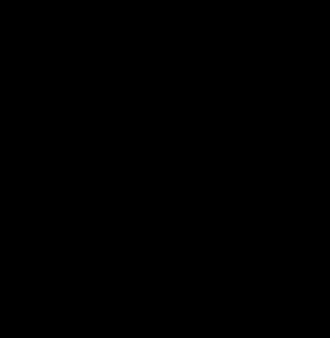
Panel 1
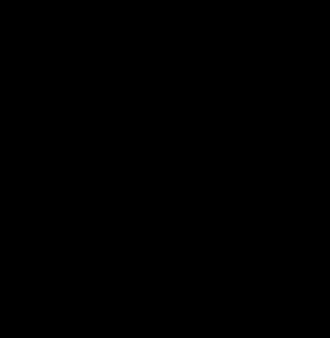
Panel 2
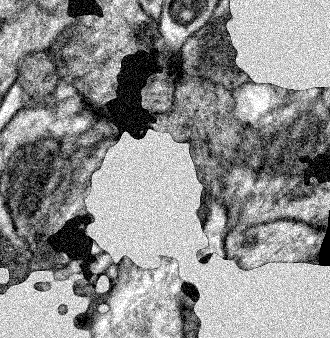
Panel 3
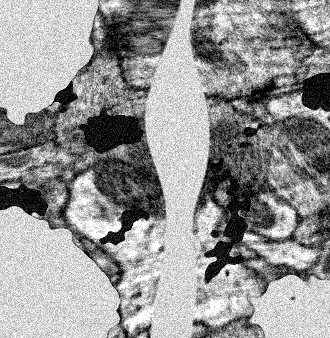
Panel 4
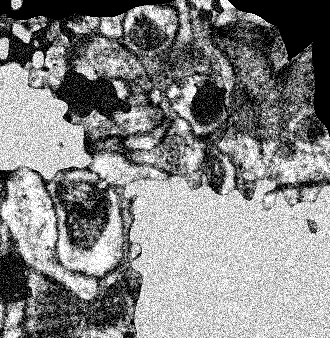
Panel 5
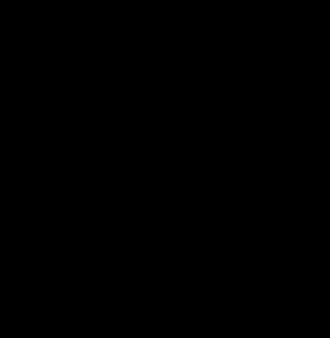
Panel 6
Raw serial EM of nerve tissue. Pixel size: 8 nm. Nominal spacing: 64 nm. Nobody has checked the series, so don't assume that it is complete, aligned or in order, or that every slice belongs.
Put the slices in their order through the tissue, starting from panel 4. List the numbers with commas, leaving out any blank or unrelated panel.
4, 3, 5

